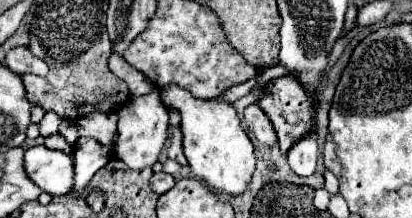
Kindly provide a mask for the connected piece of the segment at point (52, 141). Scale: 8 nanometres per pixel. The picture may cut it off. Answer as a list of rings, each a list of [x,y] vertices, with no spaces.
[[[60,134],[48,136],[44,144],[46,144],[48,148],[52,148],[52,150],[62,150],[62,152],[66,152],[68,156],[74,156],[74,146],[70,146],[70,144],[64,140],[64,136],[60,136]]]

